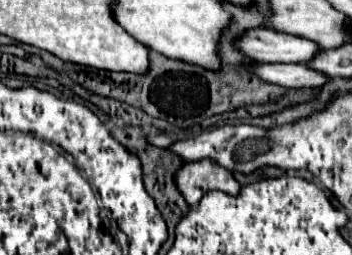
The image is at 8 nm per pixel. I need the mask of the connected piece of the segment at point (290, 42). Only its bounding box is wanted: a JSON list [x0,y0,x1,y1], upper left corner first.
[237,29,321,63]

